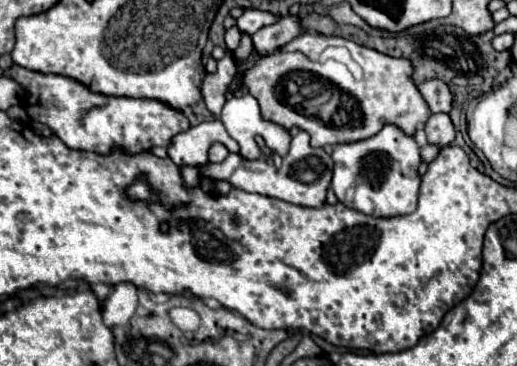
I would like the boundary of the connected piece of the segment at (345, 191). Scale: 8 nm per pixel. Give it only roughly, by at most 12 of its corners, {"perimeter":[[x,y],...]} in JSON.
{"perimeter":[[385,126],[337,144],[331,188],[369,216],[417,208],[419,148]]}

